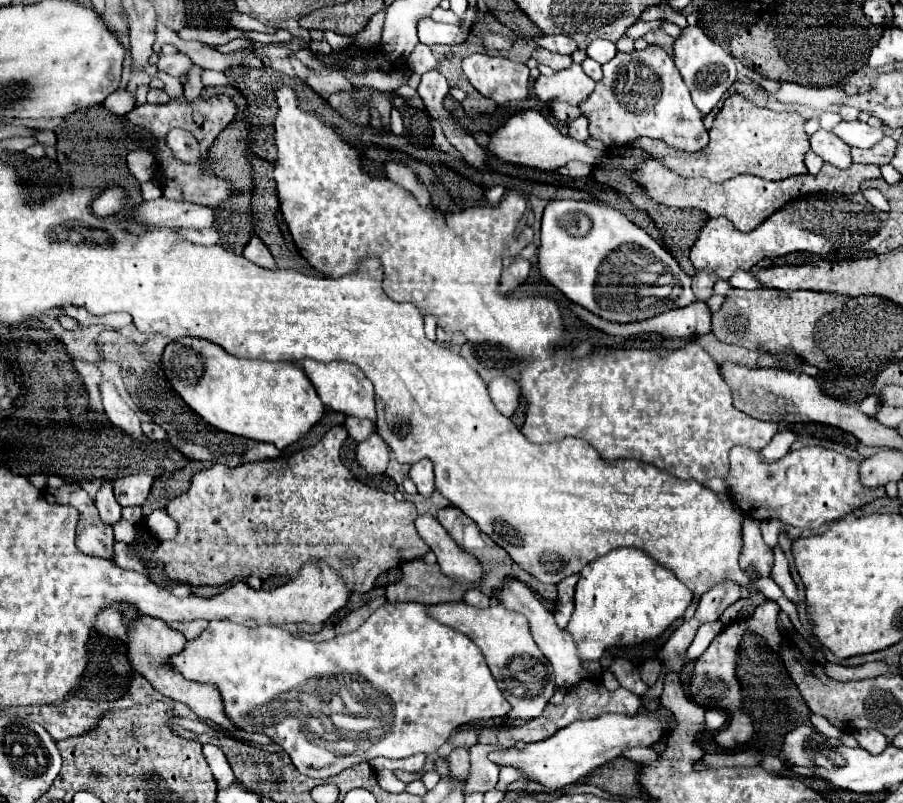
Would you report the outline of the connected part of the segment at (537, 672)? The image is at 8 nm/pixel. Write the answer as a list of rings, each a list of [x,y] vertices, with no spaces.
[[[465,602],[429,604],[427,614],[433,620],[443,622],[445,626],[451,626],[453,630],[459,630],[461,634],[469,636],[479,646],[499,690],[513,706],[513,710],[507,714],[509,720],[517,720],[517,718],[529,720],[529,718],[537,718],[543,712],[543,708],[549,704],[551,696],[555,694],[555,680],[551,674],[551,664],[537,648],[535,640],[531,638],[531,632],[527,630],[527,622],[521,614],[503,610],[503,606],[499,604],[493,604],[487,610],[479,610]]]

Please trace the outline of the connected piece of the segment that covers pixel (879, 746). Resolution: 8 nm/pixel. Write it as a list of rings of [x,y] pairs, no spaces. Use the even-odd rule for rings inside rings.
[[[855,730],[853,736],[859,742],[859,746],[863,746],[871,754],[879,754],[887,746],[885,736],[879,734],[877,730]]]

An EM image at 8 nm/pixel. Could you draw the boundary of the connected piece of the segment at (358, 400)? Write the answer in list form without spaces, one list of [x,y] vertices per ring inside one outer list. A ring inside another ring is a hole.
[[[299,360],[297,366],[307,374],[311,384],[315,386],[321,402],[335,412],[347,414],[347,416],[359,416],[359,418],[369,418],[375,422],[375,394],[371,382],[365,378],[365,374],[355,366],[347,362],[331,362],[331,364],[321,364],[315,360]]]

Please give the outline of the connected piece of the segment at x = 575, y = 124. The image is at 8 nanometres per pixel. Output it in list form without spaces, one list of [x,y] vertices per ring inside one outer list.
[[[579,116],[577,120],[569,122],[569,136],[579,140],[579,142],[585,142],[589,138],[589,132],[587,132],[587,118],[585,116]]]

